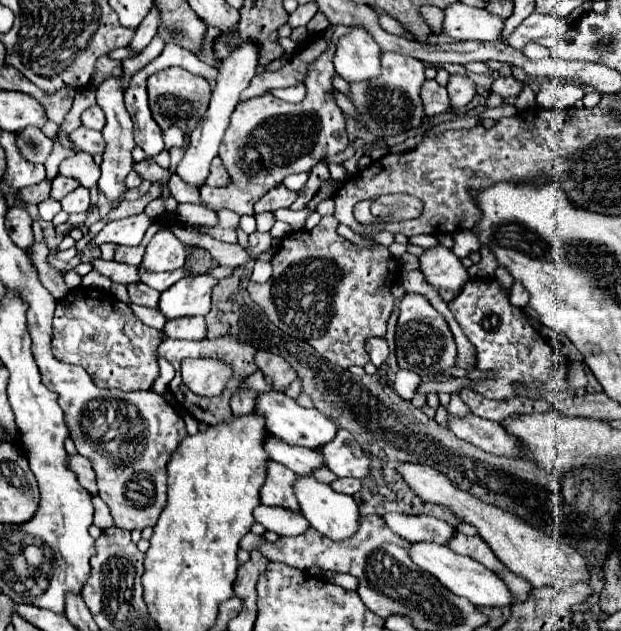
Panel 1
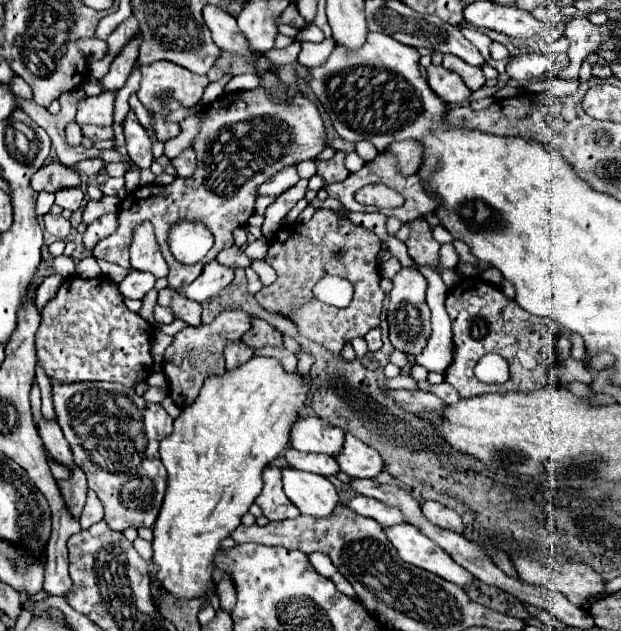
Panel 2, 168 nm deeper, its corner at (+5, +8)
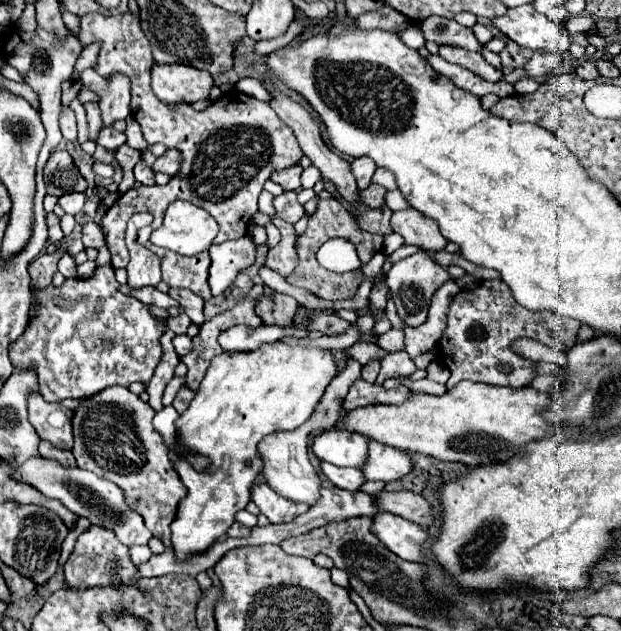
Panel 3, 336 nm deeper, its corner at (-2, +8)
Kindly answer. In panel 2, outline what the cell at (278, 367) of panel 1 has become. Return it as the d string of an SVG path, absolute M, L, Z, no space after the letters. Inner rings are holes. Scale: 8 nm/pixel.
M253 318L253 326L251 330L241 338L243 344L247 344L249 348L257 350L263 346L275 346L275 348L283 348L283 338L281 332L275 330L271 324L267 324L265 320Z

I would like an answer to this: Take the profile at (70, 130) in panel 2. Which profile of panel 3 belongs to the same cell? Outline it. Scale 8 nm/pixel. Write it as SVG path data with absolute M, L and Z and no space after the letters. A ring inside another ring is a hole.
M62 106L60 110L60 132L66 140L76 142L76 116L68 106Z

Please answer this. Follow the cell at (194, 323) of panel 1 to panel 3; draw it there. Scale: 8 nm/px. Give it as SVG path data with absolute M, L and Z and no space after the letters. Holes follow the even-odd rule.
M170 288L168 292L174 300L180 302L182 310L188 314L188 318L194 322L194 324L204 324L204 314L202 314L202 306L204 306L204 300L200 296L196 296L192 290L186 290L186 288Z

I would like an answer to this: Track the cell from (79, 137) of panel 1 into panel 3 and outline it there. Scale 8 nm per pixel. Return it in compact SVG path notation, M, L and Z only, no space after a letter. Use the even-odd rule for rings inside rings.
M104 128L104 130L100 130L98 144L104 146L106 150L116 150L116 148L120 148L124 142L126 142L124 132L118 132L118 130L114 130L114 128Z

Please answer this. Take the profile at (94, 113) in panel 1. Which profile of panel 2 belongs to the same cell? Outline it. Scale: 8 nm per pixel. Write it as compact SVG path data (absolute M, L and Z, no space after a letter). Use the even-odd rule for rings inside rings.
M103 92L101 96L83 98L77 108L77 124L97 124L111 126L115 112L117 92Z

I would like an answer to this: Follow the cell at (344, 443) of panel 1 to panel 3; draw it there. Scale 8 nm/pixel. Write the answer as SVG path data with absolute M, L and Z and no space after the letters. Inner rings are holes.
M370 442L368 462L362 468L366 480L394 482L410 474L412 470L414 470L414 460L404 450L380 442Z

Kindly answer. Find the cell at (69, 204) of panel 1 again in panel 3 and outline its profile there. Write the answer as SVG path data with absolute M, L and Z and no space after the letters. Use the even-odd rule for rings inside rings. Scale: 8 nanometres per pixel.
M72 192L72 194L64 194L64 196L60 196L58 198L58 204L62 206L62 210L66 212L66 214L78 214L80 210L82 210L82 206L84 206L84 194L78 194L78 192Z

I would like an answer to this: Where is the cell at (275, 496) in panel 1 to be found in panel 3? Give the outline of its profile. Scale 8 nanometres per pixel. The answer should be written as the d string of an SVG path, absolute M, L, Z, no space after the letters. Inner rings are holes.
M266 484L252 486L250 498L260 508L260 514L264 514L274 524L278 524L278 522L292 522L292 518L296 518L296 516L300 516L300 514L304 514L308 510L308 504L280 498Z

